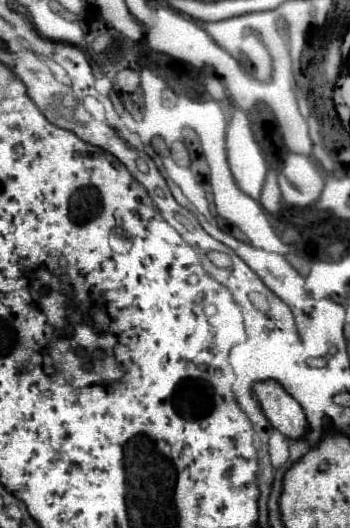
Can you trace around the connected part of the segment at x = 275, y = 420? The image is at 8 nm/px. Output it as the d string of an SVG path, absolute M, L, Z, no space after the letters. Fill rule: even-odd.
M259 382L253 386L253 392L271 426L285 438L301 440L307 434L307 416L303 408L277 382Z

